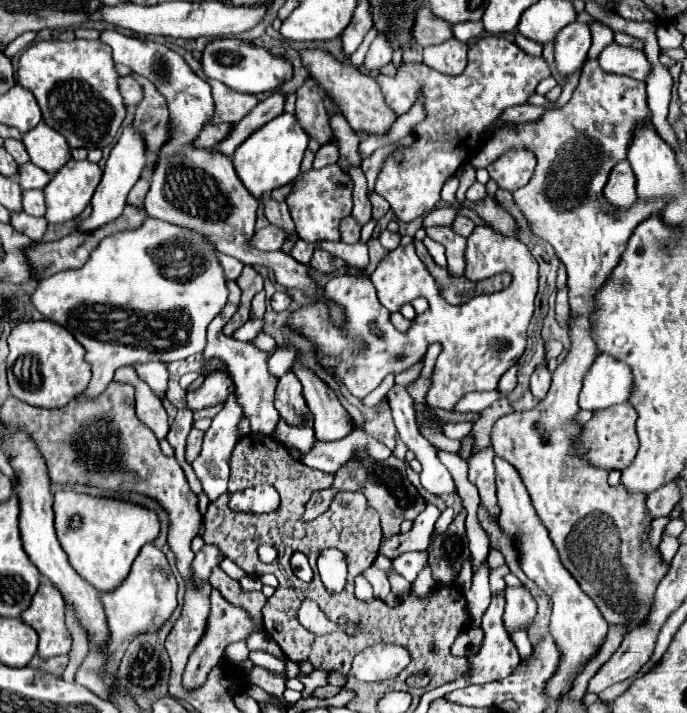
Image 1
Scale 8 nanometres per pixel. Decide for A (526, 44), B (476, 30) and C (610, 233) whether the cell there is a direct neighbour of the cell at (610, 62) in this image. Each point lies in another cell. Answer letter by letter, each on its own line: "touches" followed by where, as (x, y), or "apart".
A: apart
B: apart
C: touches (617, 74)

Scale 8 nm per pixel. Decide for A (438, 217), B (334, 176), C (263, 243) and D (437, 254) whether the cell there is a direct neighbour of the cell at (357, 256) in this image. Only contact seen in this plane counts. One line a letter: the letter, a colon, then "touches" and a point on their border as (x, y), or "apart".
A: apart
B: touches (327, 240)
C: apart
D: apart

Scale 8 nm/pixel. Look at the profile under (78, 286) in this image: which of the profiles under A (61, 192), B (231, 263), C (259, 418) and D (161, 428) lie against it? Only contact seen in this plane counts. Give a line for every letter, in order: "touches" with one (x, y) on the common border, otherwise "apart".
A: apart
B: touches (222, 266)
C: touches (215, 316)
D: touches (117, 368)

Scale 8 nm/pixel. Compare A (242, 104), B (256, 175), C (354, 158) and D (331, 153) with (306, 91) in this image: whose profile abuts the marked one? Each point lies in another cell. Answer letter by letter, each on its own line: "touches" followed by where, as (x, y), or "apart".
A: apart
B: touches (301, 126)
C: touches (331, 126)
D: touches (328, 141)

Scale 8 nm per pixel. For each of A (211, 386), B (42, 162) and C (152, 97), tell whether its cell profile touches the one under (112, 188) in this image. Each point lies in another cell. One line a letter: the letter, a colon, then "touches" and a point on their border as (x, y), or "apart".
A: apart
B: apart
C: touches (140, 136)

